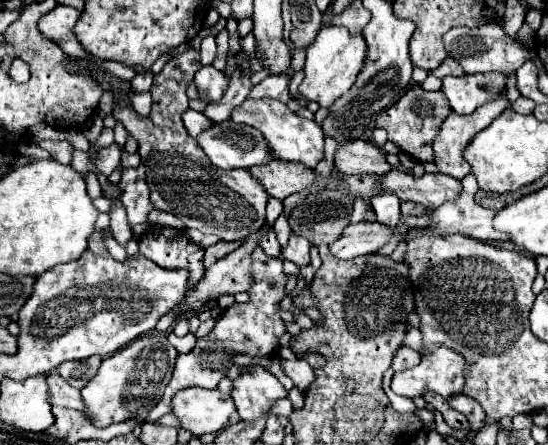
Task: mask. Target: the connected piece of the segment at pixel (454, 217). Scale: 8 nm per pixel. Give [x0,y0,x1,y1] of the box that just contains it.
[429,175,507,241]

